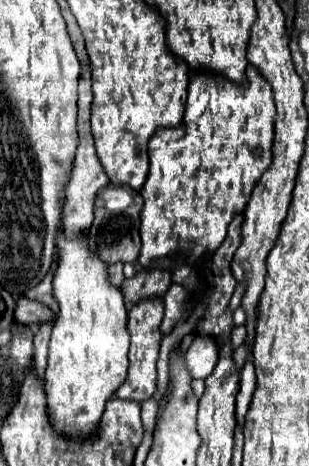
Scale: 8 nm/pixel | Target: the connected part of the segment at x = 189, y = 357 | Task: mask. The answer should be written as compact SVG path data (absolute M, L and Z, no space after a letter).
M195 337L185 353L185 363L195 379L205 379L211 375L219 359L219 347L213 337Z

